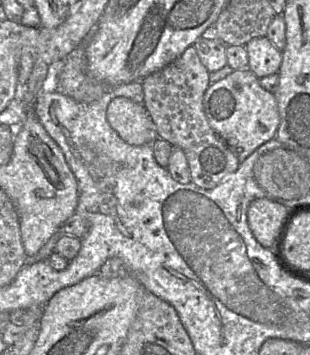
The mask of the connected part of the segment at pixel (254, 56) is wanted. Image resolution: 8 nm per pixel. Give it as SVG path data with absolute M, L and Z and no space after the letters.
M267 36L251 39L245 48L248 54L248 69L258 78L279 71L282 52L273 45Z

